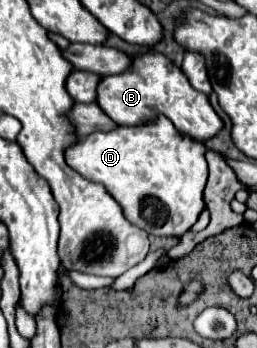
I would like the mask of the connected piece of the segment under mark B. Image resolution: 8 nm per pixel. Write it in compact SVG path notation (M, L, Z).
M157 52L135 56L133 68L125 74L105 76L97 92L97 104L119 126L147 124L153 122L159 114L165 114L181 134L201 144L211 140L223 128L223 120L209 104L209 98L191 86L189 78L181 72L181 68L173 66L163 54Z

